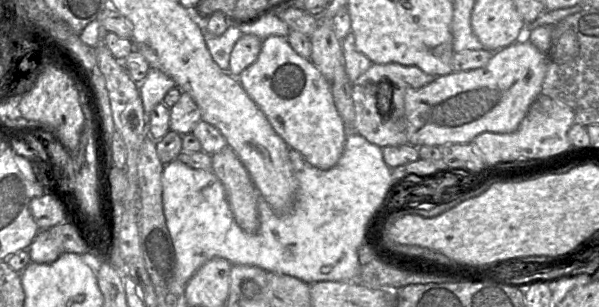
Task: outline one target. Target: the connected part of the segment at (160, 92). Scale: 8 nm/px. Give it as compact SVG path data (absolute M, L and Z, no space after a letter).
M150 68L145 79L139 84L140 96L145 113L145 122L147 123L147 133L149 136L150 134L148 132L148 125L149 125L149 115L151 111L154 109L154 107L157 104L163 101L163 98L166 95L166 93L174 87L176 87L174 80L171 77L169 77L167 74L156 68Z

